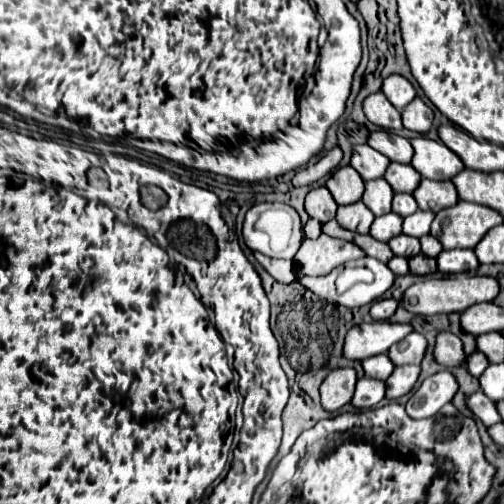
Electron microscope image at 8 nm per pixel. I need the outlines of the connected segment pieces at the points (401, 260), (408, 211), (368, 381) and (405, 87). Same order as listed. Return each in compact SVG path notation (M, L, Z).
M393 257L387 265L395 275L407 275L409 273L409 261L405 257Z
M395 193L395 199L393 199L393 211L401 217L407 217L407 215L413 215L417 211L417 203L415 203L415 197L409 195L409 193Z
M363 377L357 381L357 389L355 389L351 403L357 409L365 409L365 407L375 407L383 399L385 399L385 383L379 379Z
M389 75L383 81L383 87L381 89L383 89L385 97L391 101L391 105L395 109L399 109L399 111L403 111L405 105L409 101L413 101L413 97L415 97L413 85L405 77L401 77L401 75Z

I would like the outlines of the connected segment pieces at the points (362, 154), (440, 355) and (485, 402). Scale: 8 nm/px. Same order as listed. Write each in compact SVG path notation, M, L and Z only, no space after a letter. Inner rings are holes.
M357 145L353 149L353 157L351 157L351 165L359 171L359 175L365 181L371 179L379 179L385 175L387 167L389 167L389 159L385 159L385 155L381 155L379 151L373 151L369 145Z
M443 331L437 337L435 345L435 359L445 365L445 367L465 367L467 365L467 355L463 353L461 339L457 339L453 333Z
M481 391L473 393L473 395L467 399L467 405L469 405L469 409L473 411L473 415L479 417L487 427L501 423L501 415L499 415L499 411L497 411L497 405L495 405L489 397L485 397Z

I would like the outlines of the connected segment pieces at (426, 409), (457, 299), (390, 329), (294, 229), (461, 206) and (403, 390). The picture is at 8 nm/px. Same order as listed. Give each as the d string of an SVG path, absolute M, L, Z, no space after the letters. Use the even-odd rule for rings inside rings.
M445 369L427 377L405 407L413 419L433 417L443 405L447 405L455 397L457 391L459 391L457 379L453 377L451 371Z
M457 275L457 277L441 277L441 279L425 279L411 285L403 295L403 307L415 315L435 315L435 313L455 313L465 311L475 303L493 301L499 295L499 283L493 277L479 275Z
M371 321L355 325L345 337L345 357L347 359L367 359L389 351L391 345L403 341L413 327L409 323L389 323Z
M257 203L245 215L243 241L251 251L259 251L275 259L293 261L303 241L303 225L299 221L297 211L285 203Z
M459 201L457 205L443 209L435 215L431 235L441 241L445 249L475 249L485 233L503 223L503 217L491 207ZM449 217L451 223L441 227L441 219Z
M419 365L397 367L397 371L393 371L393 375L385 381L387 383L387 399L397 399L397 397L407 395L415 387L419 373L421 373Z

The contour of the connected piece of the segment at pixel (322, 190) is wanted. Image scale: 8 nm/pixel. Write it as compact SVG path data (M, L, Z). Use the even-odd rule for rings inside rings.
M315 187L305 197L305 211L309 213L309 217L313 217L321 223L327 223L327 221L335 219L337 203L327 187Z

